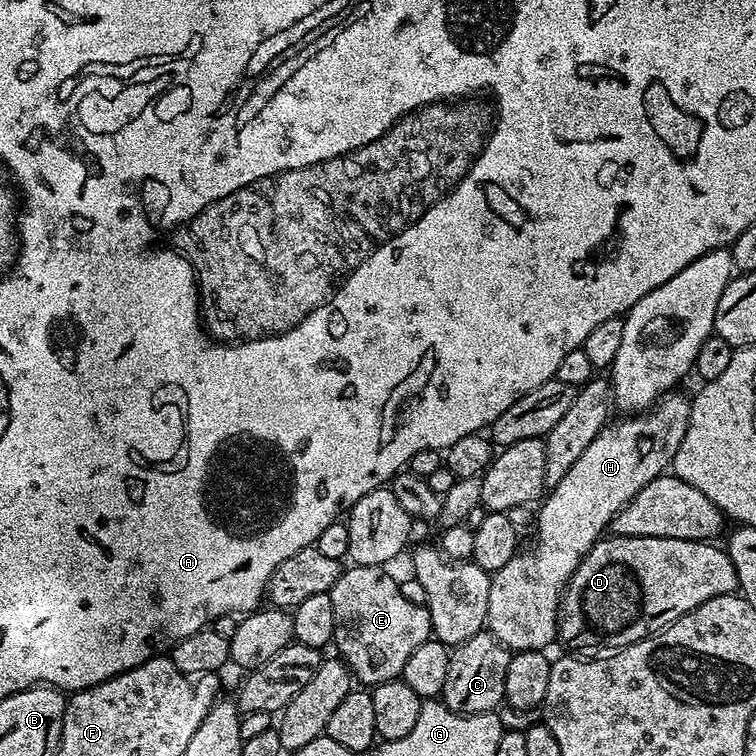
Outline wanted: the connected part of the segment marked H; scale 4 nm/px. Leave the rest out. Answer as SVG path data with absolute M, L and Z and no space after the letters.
M673 390L660 397L651 408L635 414L625 415L624 420L609 423L600 432L598 438L594 438L594 442L590 442L590 446L586 446L586 450L582 450L582 455L578 457L578 462L574 462L574 466L570 466L570 470L566 470L562 482L558 482L558 486L554 486L543 497L542 503L539 505L540 513L536 516L536 541L533 542L532 548L525 547L523 550L517 551L514 558L510 558L510 562L506 562L506 566L502 566L502 570L491 573L492 581L490 582L490 606L486 606L486 614L488 615L487 631L491 632L493 638L502 643L512 652L525 652L526 650L534 650L539 652L547 649L551 640L555 641L558 636L558 621L560 619L560 605L564 589L568 587L568 579L574 574L574 570L582 562L582 558L596 544L597 540L605 535L606 529L611 525L614 517L623 510L624 505L628 501L634 499L638 494L638 490L642 490L642 486L646 486L650 482L654 482L654 478L665 475L669 471L674 454L678 454L678 446L682 446L682 438L686 434L686 426L690 422L690 410L692 409L691 399L686 395L683 396L680 390Z

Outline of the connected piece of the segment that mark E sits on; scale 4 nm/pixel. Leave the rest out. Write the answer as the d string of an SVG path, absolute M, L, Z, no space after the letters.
M348 566L341 571L338 582L328 591L330 602L334 602L334 648L337 648L339 659L348 666L348 671L352 673L361 685L375 686L394 680L404 675L406 661L410 659L410 654L422 646L432 636L432 623L427 607L423 604L415 604L402 594L399 589L397 577L392 577L388 570L377 566Z

